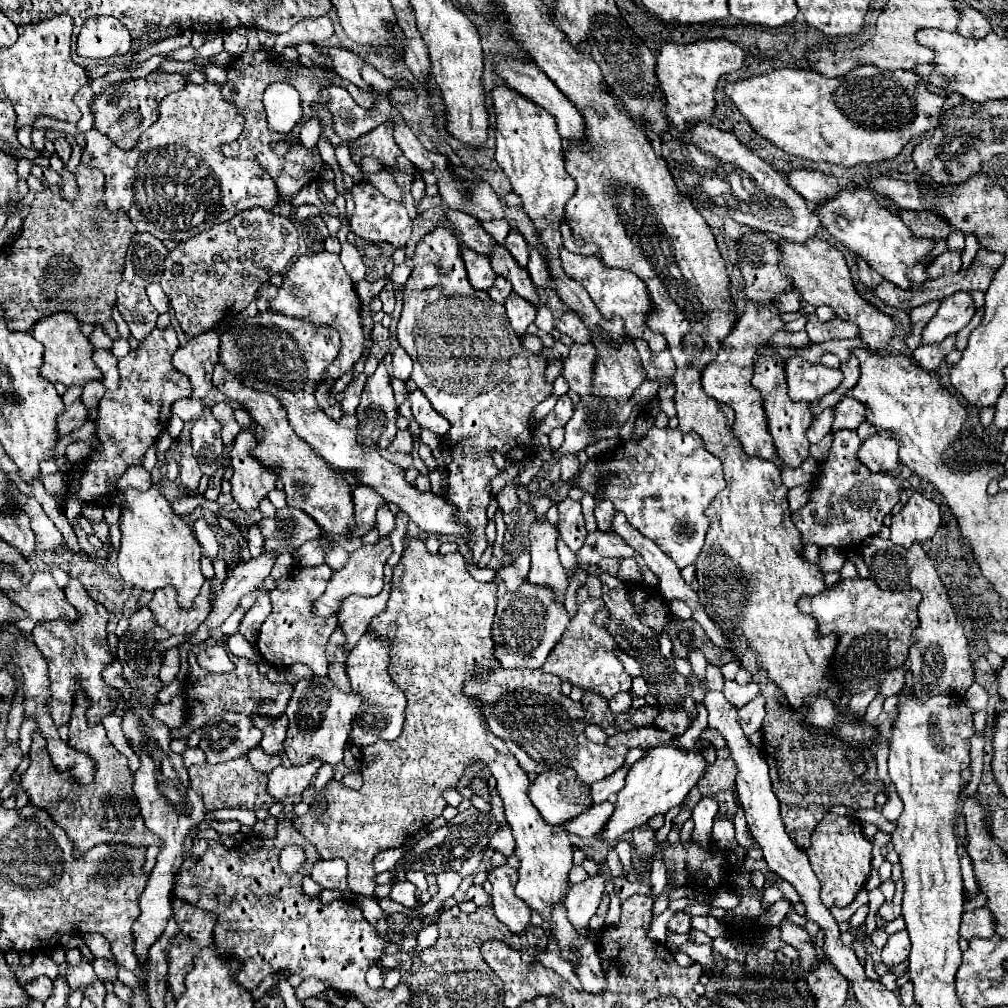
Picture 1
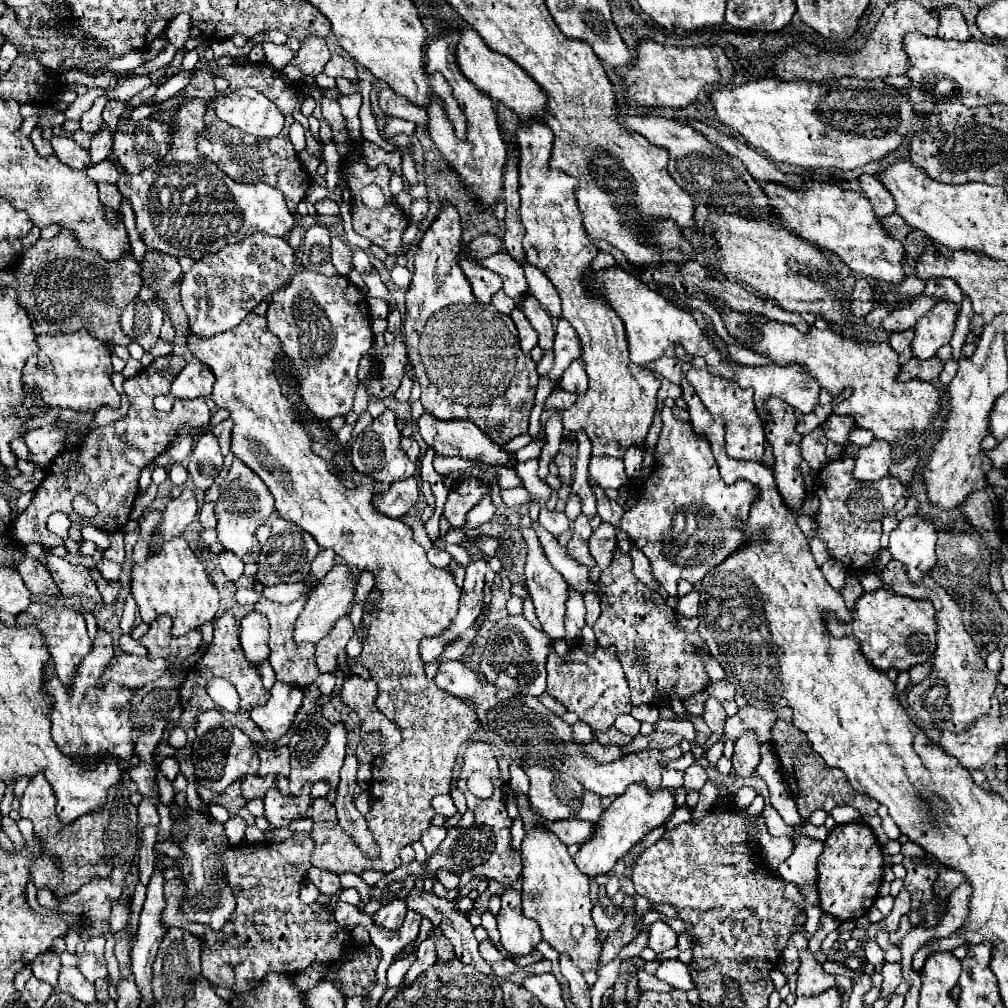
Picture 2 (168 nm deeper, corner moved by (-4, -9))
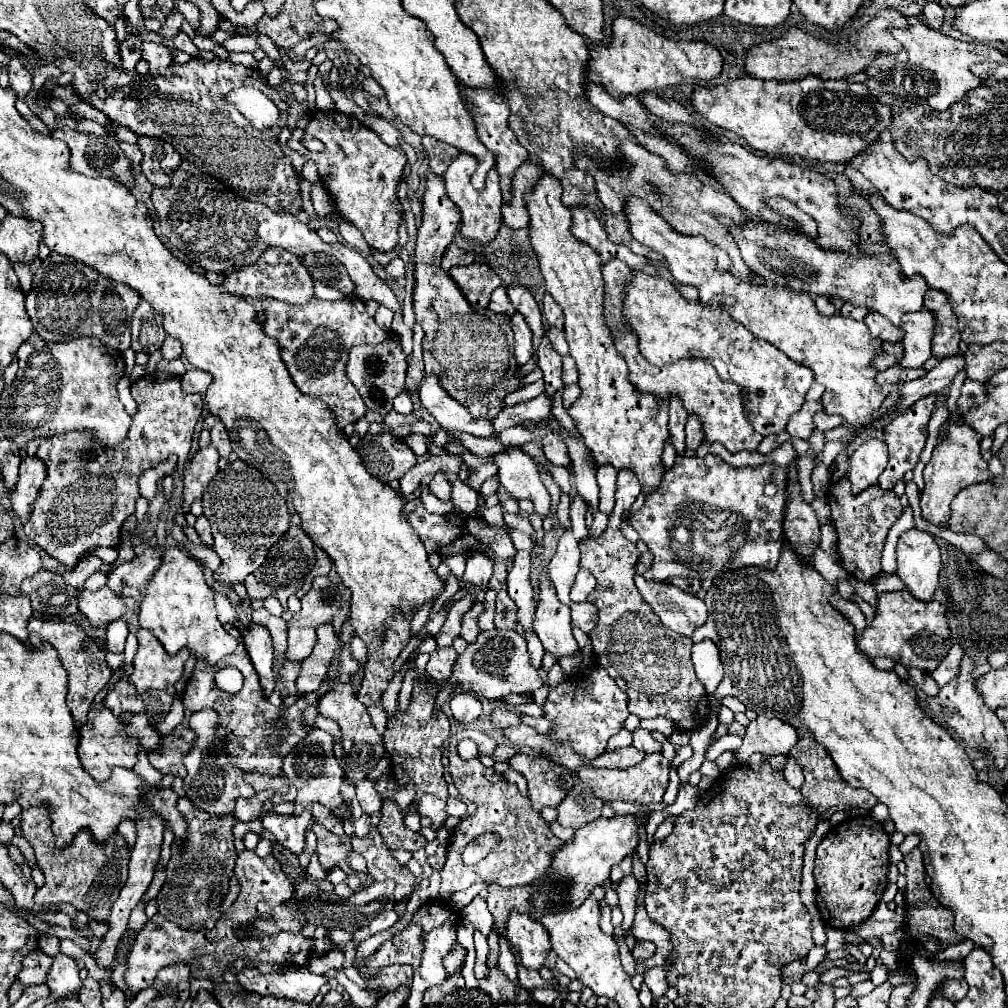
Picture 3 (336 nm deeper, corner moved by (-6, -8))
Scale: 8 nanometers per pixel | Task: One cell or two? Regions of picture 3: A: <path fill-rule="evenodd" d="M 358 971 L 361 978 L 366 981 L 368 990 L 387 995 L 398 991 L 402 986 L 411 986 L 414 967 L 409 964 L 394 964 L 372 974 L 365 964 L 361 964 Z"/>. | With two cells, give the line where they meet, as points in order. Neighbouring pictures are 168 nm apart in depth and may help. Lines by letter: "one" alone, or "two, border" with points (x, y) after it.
A: one

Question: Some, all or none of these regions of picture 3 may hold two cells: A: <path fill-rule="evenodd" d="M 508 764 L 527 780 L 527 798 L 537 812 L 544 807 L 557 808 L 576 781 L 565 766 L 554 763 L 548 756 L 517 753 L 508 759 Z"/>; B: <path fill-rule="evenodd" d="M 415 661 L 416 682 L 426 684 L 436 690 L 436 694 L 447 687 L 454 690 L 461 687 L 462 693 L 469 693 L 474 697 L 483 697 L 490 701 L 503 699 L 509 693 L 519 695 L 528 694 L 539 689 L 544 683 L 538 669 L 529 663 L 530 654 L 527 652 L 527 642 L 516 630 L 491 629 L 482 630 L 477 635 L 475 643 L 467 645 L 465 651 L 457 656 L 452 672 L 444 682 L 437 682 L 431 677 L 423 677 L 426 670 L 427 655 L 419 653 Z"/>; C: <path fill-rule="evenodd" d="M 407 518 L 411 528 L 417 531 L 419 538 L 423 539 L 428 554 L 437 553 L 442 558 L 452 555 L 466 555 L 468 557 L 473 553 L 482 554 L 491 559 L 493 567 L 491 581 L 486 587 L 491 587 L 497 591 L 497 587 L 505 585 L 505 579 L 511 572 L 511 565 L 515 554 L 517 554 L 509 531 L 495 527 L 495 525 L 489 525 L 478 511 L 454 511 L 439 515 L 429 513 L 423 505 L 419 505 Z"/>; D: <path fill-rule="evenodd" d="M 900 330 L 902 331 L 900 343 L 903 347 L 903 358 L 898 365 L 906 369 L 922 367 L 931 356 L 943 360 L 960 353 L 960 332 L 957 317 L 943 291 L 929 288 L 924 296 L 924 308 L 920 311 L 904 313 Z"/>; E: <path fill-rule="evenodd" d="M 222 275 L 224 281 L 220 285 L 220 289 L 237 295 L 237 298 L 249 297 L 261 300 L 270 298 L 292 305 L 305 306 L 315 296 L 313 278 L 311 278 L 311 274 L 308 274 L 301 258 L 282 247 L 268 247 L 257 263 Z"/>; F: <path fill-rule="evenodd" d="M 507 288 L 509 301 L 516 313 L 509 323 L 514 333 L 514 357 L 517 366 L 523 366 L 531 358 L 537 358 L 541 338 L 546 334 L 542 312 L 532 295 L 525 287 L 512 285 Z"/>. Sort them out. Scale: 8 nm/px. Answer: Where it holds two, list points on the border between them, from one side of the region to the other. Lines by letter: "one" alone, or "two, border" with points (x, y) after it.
A: one
B: one
C: one
D: two, border (924, 308), (927, 308), (933, 315), (933, 331), (930, 344), (932, 355)
E: one
F: two, border (516, 313), (524, 319), (530, 330), (532, 357)

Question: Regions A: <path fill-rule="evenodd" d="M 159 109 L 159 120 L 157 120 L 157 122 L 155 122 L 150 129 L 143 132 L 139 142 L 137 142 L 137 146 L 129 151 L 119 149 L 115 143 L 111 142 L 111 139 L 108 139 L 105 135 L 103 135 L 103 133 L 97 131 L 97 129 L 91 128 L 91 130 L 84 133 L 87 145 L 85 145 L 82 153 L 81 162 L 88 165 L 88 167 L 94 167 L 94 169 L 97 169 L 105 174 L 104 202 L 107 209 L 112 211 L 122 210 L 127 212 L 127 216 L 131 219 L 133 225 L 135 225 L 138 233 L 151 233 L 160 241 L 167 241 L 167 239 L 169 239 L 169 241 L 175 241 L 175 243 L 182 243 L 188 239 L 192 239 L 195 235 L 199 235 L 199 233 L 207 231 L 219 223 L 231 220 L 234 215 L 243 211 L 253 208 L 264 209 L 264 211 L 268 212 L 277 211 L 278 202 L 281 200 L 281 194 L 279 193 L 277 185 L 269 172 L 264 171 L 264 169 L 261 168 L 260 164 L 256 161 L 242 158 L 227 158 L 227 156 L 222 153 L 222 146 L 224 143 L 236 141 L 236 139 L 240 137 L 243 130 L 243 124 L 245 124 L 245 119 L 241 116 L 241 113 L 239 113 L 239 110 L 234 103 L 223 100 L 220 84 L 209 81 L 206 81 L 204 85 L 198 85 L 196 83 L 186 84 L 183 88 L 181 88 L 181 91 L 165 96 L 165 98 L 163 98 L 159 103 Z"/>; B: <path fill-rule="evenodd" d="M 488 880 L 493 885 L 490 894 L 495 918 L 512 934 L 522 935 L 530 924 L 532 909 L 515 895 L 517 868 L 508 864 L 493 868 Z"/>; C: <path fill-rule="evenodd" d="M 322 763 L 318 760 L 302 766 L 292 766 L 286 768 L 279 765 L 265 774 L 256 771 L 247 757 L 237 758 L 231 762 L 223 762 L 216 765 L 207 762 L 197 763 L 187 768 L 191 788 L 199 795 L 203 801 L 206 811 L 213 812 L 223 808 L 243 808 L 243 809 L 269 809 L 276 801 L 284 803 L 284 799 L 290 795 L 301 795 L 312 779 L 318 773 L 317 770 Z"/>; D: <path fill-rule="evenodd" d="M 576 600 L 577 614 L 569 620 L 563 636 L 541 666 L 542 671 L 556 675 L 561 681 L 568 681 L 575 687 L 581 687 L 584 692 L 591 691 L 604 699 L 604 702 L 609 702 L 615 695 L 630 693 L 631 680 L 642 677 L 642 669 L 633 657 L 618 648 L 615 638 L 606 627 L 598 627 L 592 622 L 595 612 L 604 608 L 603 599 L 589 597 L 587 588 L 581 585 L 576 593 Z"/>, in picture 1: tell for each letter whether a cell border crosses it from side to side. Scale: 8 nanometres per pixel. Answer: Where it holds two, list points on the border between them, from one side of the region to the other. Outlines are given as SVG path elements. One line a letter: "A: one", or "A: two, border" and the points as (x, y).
A: one
B: one
C: two, border (268, 774), (266, 793), (274, 801)
D: two, border (618, 648), (615, 653), (632, 677)

